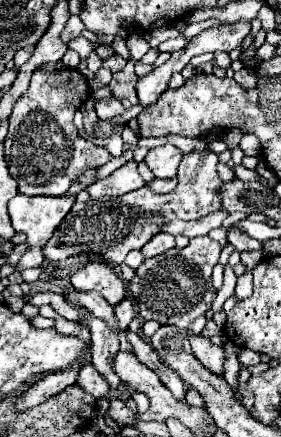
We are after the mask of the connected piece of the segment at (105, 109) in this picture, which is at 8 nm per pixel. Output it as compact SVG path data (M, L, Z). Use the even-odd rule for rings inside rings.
M116 98L96 100L94 108L96 108L96 114L100 120L114 120L114 118L120 118L124 114L124 106Z

